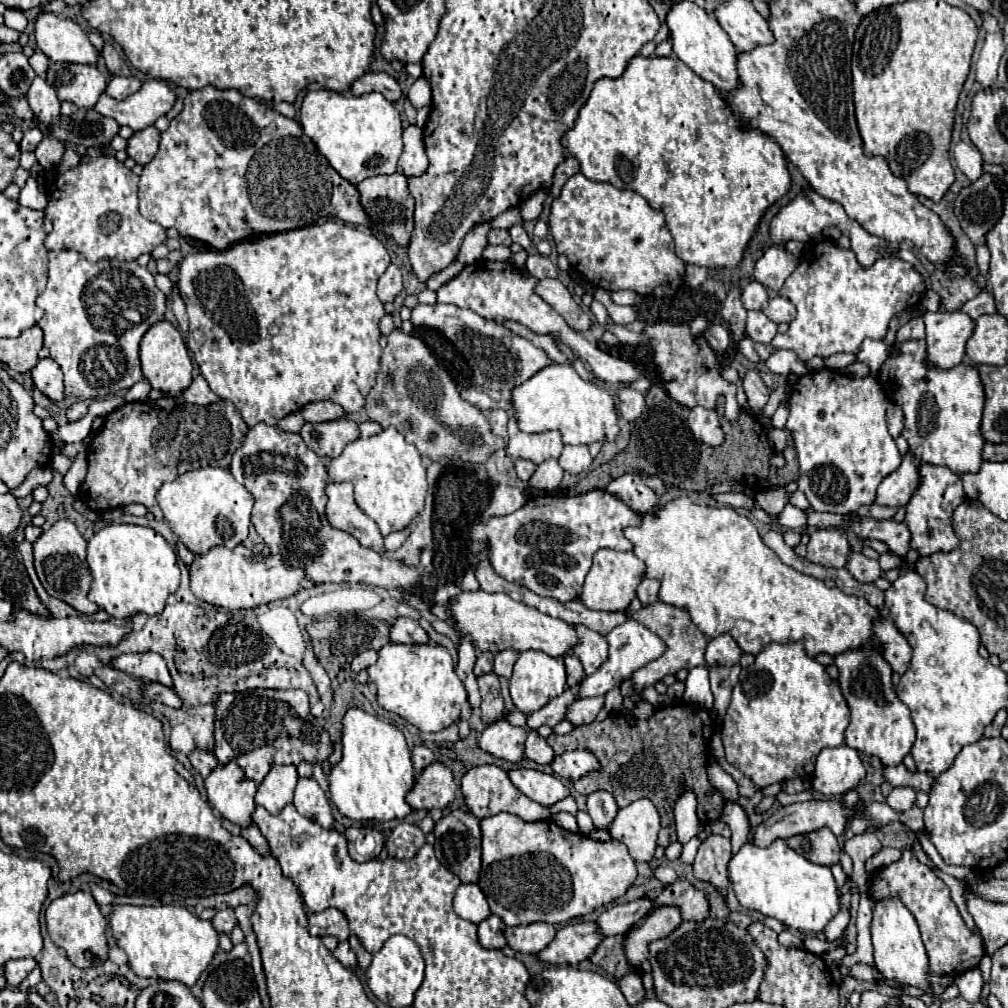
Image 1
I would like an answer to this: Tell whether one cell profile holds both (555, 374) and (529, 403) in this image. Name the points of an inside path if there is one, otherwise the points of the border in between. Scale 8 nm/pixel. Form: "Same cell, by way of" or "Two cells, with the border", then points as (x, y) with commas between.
Same cell, by way of (543, 398)

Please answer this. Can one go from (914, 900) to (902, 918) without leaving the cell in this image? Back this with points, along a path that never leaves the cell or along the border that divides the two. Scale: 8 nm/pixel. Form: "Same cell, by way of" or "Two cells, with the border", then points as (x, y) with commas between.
Two cells, with the border (873, 900), (879, 901), (885, 898), (895, 898), (895, 900), (900, 900), (910, 910), (918, 924), (921, 938), (929, 957), (931, 974)

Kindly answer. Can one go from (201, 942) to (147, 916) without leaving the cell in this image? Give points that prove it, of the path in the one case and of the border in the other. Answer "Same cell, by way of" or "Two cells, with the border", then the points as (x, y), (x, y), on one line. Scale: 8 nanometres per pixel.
Same cell, by way of (201, 943), (171, 943), (147, 924)

